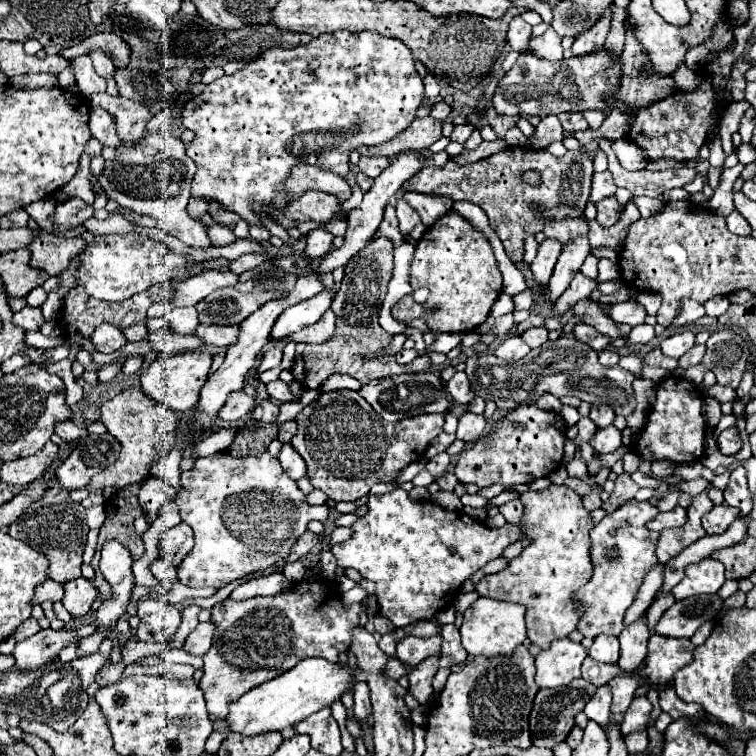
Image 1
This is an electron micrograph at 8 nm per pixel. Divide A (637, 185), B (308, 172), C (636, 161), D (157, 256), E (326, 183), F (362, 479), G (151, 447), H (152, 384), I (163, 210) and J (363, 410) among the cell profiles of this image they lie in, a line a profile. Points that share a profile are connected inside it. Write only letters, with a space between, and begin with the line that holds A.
A
B E
C
D
F J
G
H
I

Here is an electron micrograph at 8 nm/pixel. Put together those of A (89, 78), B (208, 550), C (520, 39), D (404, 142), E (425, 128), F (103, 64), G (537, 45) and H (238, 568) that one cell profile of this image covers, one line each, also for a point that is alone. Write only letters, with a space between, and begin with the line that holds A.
A
B H
C
D E
F
G

